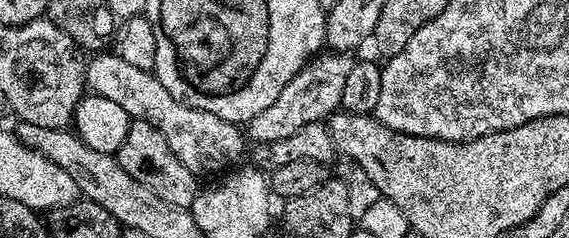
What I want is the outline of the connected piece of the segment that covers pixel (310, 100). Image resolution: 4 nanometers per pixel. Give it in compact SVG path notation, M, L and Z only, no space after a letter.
M319 53L306 64L306 68L288 85L284 85L284 90L280 92L280 97L264 109L264 113L256 113L248 124L248 135L255 144L271 143L280 141L283 137L292 137L292 133L297 133L299 129L304 129L304 125L321 123L329 120L341 108L340 97L344 93L344 84L348 73L352 70L355 60L346 53Z

